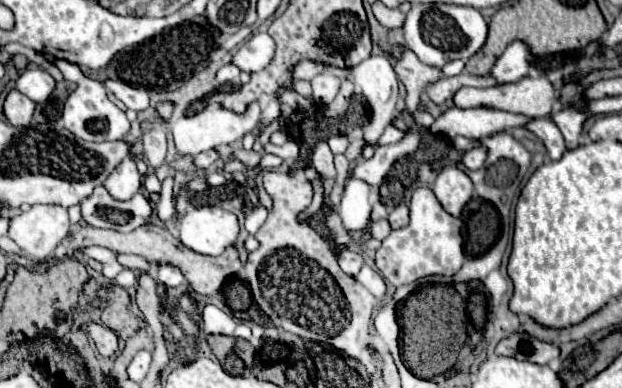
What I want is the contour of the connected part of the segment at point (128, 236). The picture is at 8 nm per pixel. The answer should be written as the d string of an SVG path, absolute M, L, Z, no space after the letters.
M83 223L81 227L77 227L69 237L65 237L59 247L53 251L51 259L59 261L63 257L69 257L73 253L77 253L83 247L91 247L91 245L99 245L99 247L107 247L115 253L135 253L145 257L149 263L157 265L157 263L171 263L175 267L181 269L181 273L185 275L185 279L189 281L189 285L193 287L195 293L205 295L205 297L221 297L223 299L223 285L237 277L241 279L241 261L239 255L235 251L235 247L227 247L227 251L219 257L207 257L207 255L199 255L195 251L191 251L189 247L183 247L183 243L173 237L165 227L157 227L157 225L143 225L131 233L119 233L119 231L111 231L111 229L99 229L99 227L91 227L87 223Z

